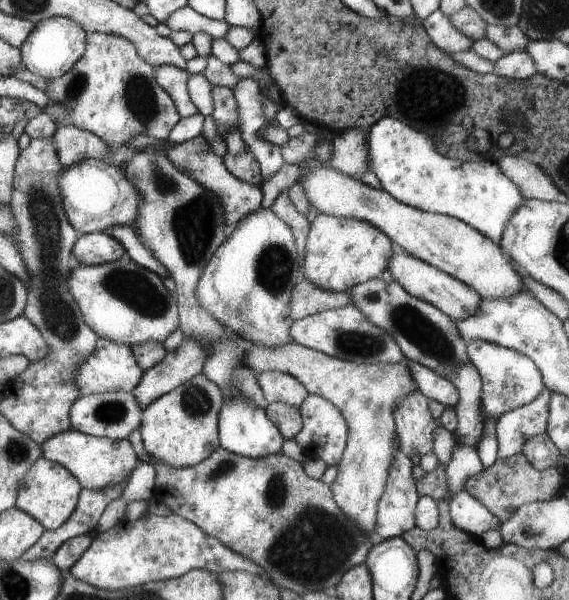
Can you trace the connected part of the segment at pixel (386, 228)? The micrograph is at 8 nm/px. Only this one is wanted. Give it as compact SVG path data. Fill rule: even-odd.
M331 167L315 168L309 173L301 174L299 182L305 189L308 203L318 210L319 213L333 215L336 217L347 217L352 219L366 220L384 231L392 239L397 249L406 251L407 254L415 258L428 262L431 266L445 271L456 279L473 287L483 299L506 299L507 297L519 294L527 290L524 285L522 273L502 248L492 239L483 235L479 230L469 226L468 223L454 216L432 213L406 205L399 202L393 195L383 190L377 190L372 186L367 186L360 180L351 178L349 175L332 169Z

